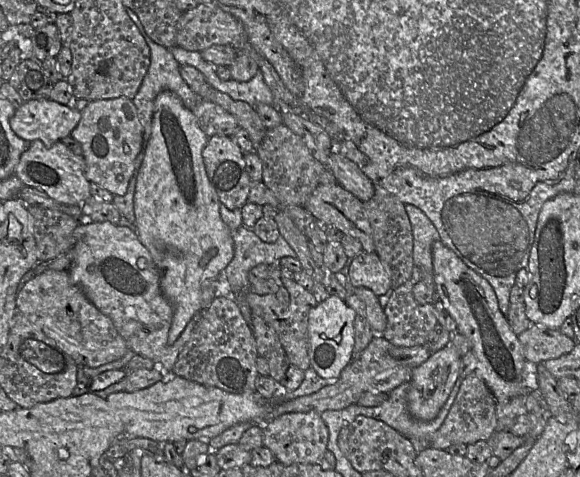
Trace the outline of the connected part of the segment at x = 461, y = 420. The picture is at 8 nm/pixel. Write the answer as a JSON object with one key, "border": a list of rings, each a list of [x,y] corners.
{"border":[[[475,373],[467,376],[442,426],[432,435],[427,447],[447,450],[453,445],[488,441],[497,429],[497,400],[481,377]]]}

